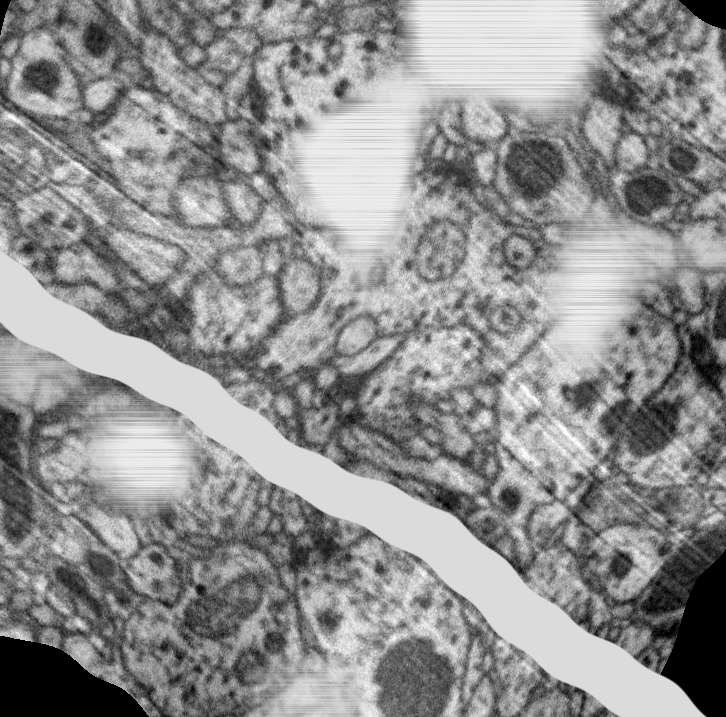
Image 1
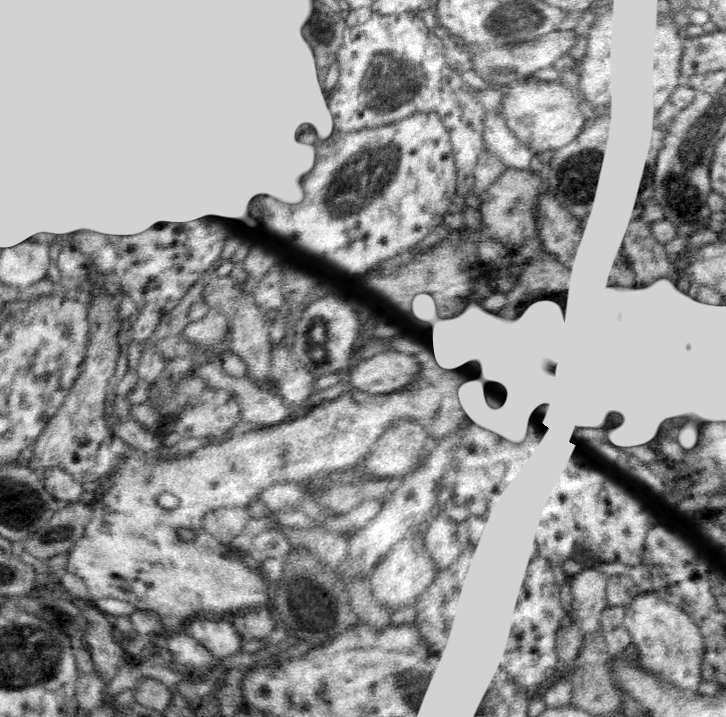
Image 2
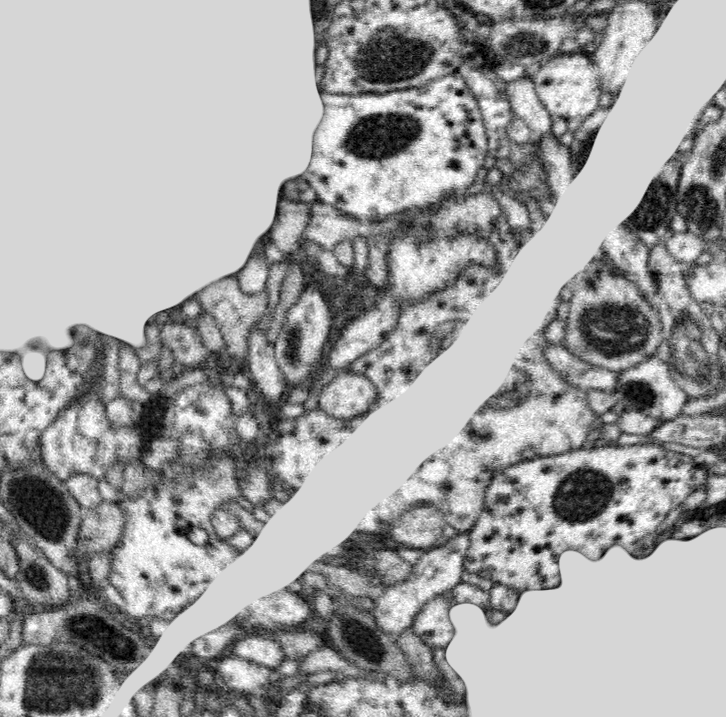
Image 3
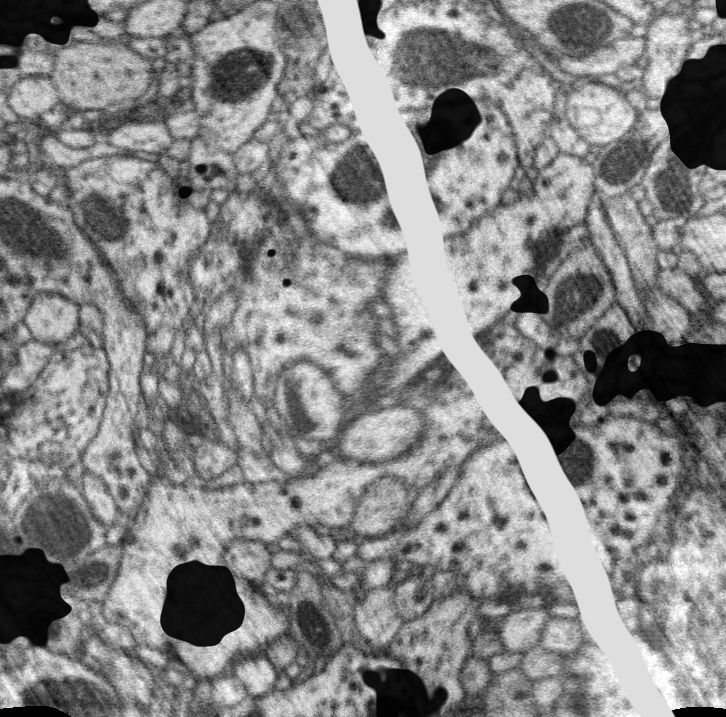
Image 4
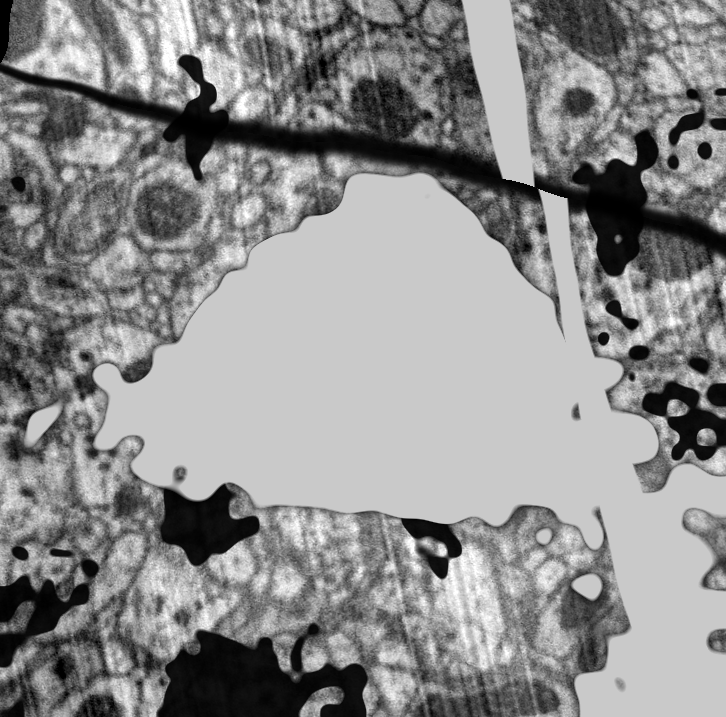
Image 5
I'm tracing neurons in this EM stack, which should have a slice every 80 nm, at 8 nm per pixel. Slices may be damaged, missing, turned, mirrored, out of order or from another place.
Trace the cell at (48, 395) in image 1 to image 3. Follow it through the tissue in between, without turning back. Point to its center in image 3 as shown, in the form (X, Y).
(261, 649)

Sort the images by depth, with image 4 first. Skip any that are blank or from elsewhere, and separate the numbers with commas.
4, 2, 3, 5, 1

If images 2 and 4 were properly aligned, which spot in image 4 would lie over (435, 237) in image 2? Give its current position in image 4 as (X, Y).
(500, 207)

